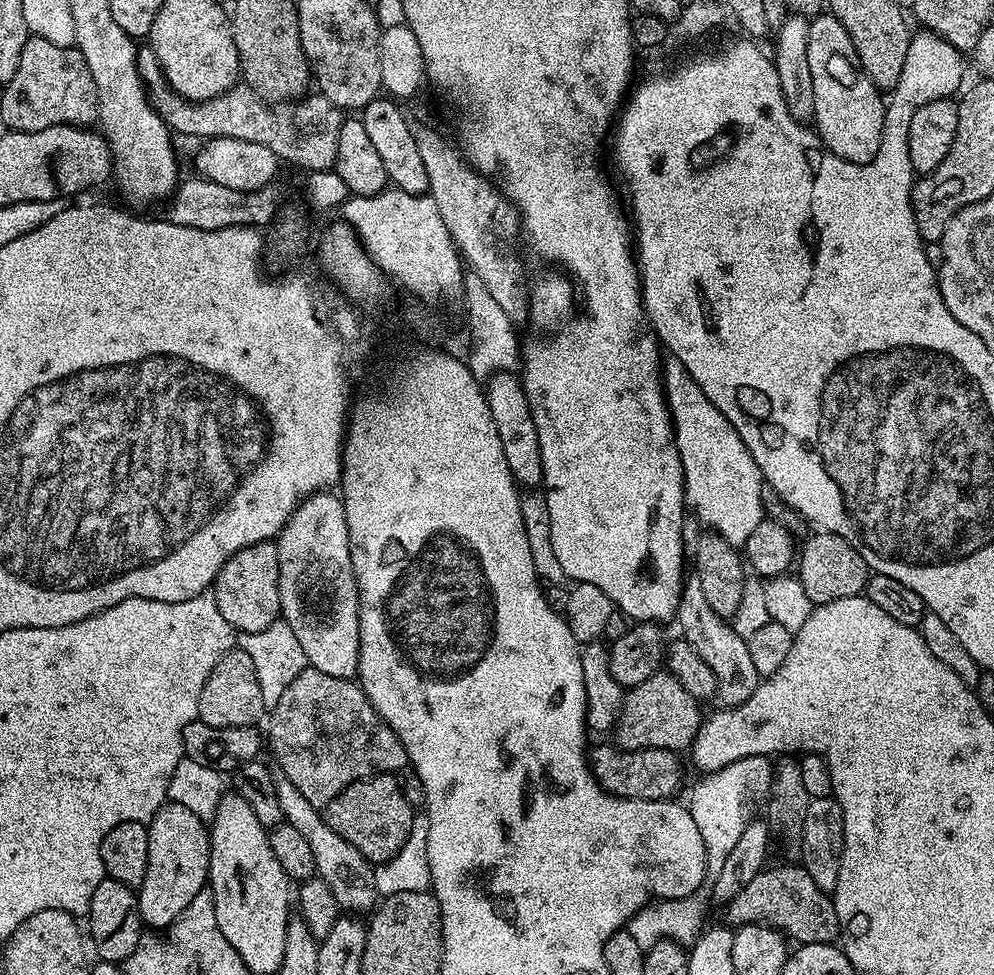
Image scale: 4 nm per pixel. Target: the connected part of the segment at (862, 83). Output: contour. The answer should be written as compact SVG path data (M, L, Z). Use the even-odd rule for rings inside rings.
M819 14L811 17L808 33L810 42L806 42L806 59L810 62L810 78L814 78L814 128L818 133L819 143L846 162L870 162L874 154L878 154L878 146L882 142L885 101L882 99L881 89L876 88L874 82L870 82L868 75L860 69L854 42L850 42L846 26L842 26L836 16Z

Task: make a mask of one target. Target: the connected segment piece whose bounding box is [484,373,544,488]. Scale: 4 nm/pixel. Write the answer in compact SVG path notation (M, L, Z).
M495 373L485 383L485 396L490 414L502 441L502 453L513 479L521 487L536 488L543 483L544 471L541 468L541 452L538 446L537 431L534 430L533 416L526 402L524 389L519 379L509 373Z

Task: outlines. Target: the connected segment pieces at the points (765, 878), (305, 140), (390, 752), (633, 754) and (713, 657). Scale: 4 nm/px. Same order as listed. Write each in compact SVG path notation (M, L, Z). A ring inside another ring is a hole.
M799 863L784 864L781 868L762 870L738 894L738 898L723 905L723 923L728 926L741 924L767 924L769 928L784 933L789 941L801 944L831 944L840 936L840 923L832 897L818 890Z
M244 82L237 83L236 87L212 100L197 100L189 102L179 95L170 94L162 102L162 112L166 117L171 131L184 136L202 136L211 138L229 136L234 139L245 139L248 142L262 143L279 157L281 161L289 160L292 164L304 168L308 172L322 172L331 169L336 162L336 147L338 146L338 134L342 130L346 119L345 113L336 108L322 94L305 95L303 98L288 98L283 104L265 102L260 104L260 96L251 92L249 85Z
M306 667L294 682L286 688L282 693L282 698L278 701L278 706L273 708L272 712L267 713L268 732L272 735L272 754L276 758L275 767L282 770L282 774L286 774L286 778L290 778L291 784L298 789L298 794L302 794L306 798L306 802L310 802L310 806L323 810L334 798L338 798L338 794L342 794L342 790L346 790L346 786L350 786L354 782L364 780L368 776L377 776L379 772L399 773L401 770L409 767L408 755L402 746L402 742L398 738L398 734L394 730L390 730L390 726L380 717L378 710L374 710L374 706L368 701L368 696L364 693L363 688L355 679L344 679L335 677L331 674L324 674L321 670L312 667Z
M615 743L600 744L590 752L590 767L601 788L623 800L667 800L675 797L680 788L680 759L675 752L665 748L630 750Z
M695 574L689 575L682 584L680 601L676 607L675 623L680 623L679 635L697 651L699 658L713 671L717 680L716 696L724 706L735 706L746 702L760 685L761 676L754 670L754 658L750 658L748 641L739 637L725 617L714 614L706 594L702 591L702 582Z

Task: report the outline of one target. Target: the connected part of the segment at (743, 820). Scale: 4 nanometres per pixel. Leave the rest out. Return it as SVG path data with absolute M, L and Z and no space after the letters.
M766 756L742 758L722 770L701 775L700 781L693 786L692 801L687 801L686 807L698 826L698 834L702 834L702 846L706 846L709 877L714 878L718 870L722 870L730 850L734 850L750 819L748 799L752 792L759 790L763 780L765 783L766 774L771 773L773 767L773 761Z

